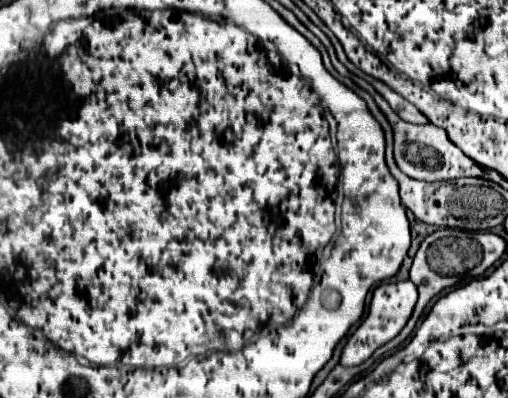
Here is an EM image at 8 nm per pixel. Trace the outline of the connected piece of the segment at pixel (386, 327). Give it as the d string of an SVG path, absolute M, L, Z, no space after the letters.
M405 280L405 282L391 282L391 284L381 284L379 288L375 288L373 292L373 298L371 298L371 304L369 304L369 314L367 318L361 322L361 326L353 332L353 336L349 336L347 344L343 346L343 352L341 352L341 366L359 366L363 364L379 346L387 344L389 340L393 340L401 330L403 326L407 324L407 320L411 318L411 312L415 308L415 302L417 302L417 288L411 280Z

